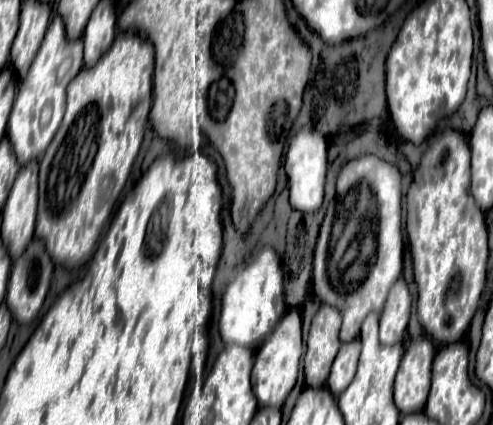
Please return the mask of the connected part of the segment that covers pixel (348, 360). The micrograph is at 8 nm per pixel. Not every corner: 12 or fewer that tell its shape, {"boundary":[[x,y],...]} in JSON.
{"boundary":[[359,339],[341,345],[327,387],[339,395],[353,379]]}

